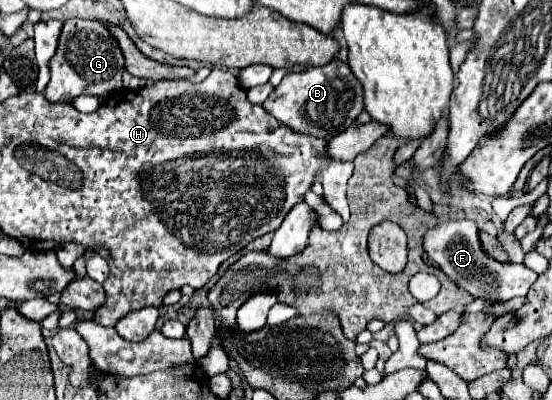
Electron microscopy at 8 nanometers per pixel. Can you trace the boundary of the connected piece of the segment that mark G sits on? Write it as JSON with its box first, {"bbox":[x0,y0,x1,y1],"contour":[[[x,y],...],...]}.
{"bbox":[44,20,124,102],"contour":[[[66,20],[56,58],[50,62],[50,82],[44,90],[44,96],[50,102],[72,102],[76,96],[112,96],[122,90],[122,72],[124,56],[114,42],[108,28],[98,20]]]}

